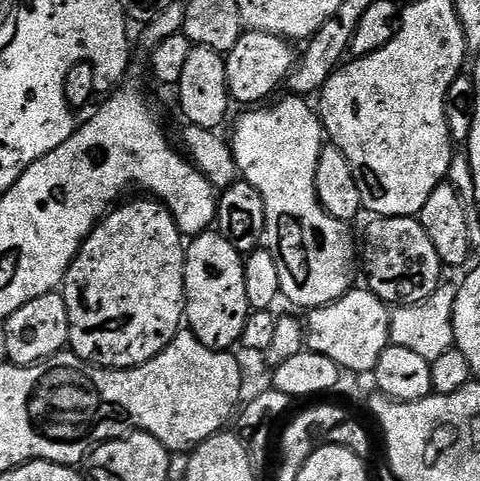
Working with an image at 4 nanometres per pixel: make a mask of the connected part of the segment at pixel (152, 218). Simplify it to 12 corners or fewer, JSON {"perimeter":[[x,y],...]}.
{"perimeter":[[157,198],[111,207],[60,289],[69,351],[138,368],[186,315]]}

